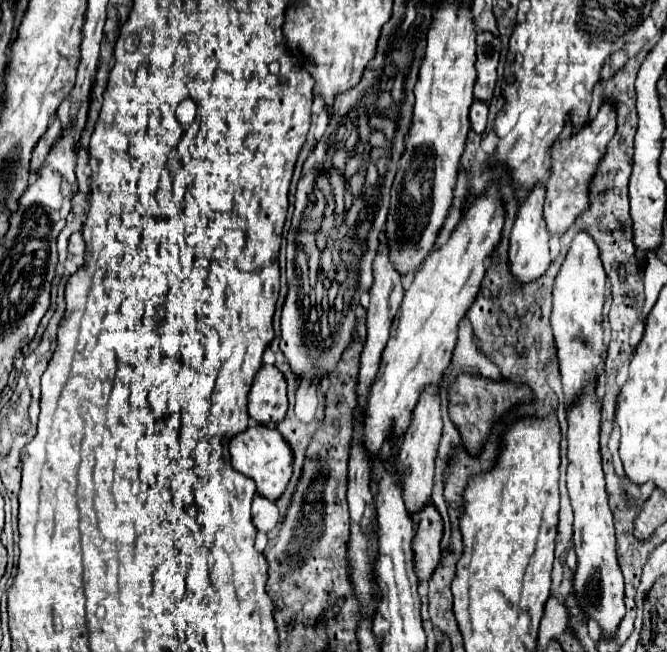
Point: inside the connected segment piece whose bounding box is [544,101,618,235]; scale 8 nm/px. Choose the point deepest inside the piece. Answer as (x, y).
(575, 158)

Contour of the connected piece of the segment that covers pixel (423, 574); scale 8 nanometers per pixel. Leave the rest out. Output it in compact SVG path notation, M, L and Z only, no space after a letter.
M432 501L418 513L418 533L414 537L414 555L418 565L418 577L428 579L440 561L440 541L444 533L442 517Z

